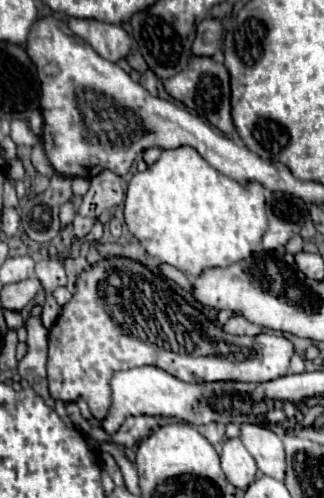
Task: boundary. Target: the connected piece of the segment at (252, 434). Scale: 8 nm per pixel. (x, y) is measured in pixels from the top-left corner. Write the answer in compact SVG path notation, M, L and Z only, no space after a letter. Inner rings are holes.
M242 424L240 440L248 448L248 452L254 456L258 468L276 480L284 480L286 476L286 456L284 456L284 444L282 440L268 428L254 426L254 424Z

